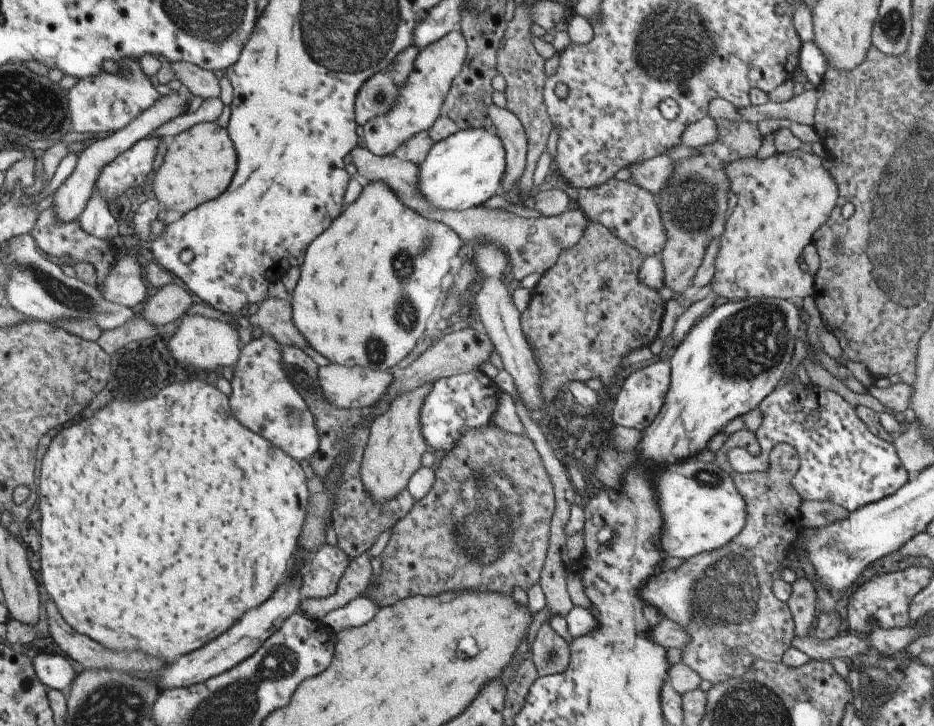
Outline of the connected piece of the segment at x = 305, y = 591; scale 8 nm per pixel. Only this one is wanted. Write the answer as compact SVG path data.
M324 541L304 562L304 571L299 574L300 600L331 596L341 584L349 561L339 546L331 546Z

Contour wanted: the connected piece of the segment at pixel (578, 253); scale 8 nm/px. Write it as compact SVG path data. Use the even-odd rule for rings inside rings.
M587 221L579 242L559 252L555 264L546 270L532 293L527 308L520 314L523 336L533 348L534 360L540 374L543 404L552 402L559 389L569 381L585 381L597 378L602 384L600 391L608 391L617 383L621 360L636 348L649 347L657 337L664 311L661 296L655 290L643 286L637 280L637 270L643 255L631 246L617 240L607 228L597 222Z

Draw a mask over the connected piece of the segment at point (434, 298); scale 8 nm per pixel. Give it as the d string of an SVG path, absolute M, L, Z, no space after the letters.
M381 180L369 182L362 187L358 197L344 207L331 221L331 224L307 245L303 264L298 266L299 279L291 293L291 322L293 322L294 328L301 332L301 336L307 340L308 346L315 352L319 352L323 358L327 358L330 363L360 366L361 368L371 368L371 370L389 370L391 366L395 366L399 360L405 358L422 338L427 318L436 311L439 305L441 278L449 271L449 259L457 254L462 244L458 234L455 234L446 224L429 220L411 208L403 206L403 202L389 190L387 184L383 184Z

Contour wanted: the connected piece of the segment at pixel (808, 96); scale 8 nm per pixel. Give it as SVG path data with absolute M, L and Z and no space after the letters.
M815 89L803 91L799 95L793 95L787 102L774 103L768 101L765 104L739 108L737 114L742 121L757 123L765 118L785 118L790 122L796 122L805 126L813 126L813 115L817 106L818 95Z

